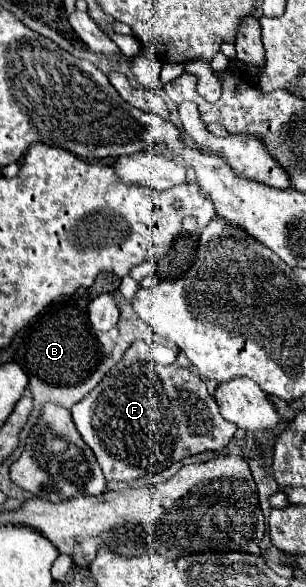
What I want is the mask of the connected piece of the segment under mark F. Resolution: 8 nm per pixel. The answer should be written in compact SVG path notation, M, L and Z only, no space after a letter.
M145 342L131 344L123 358L105 374L101 384L97 384L97 388L85 396L85 400L79 400L71 408L71 414L77 432L95 452L95 458L109 482L131 482L141 476L157 474L187 456L199 452L221 452L237 430L233 422L227 422L219 414L219 406L209 396L199 374L191 372L189 368L181 368L177 362L169 366L155 364Z

